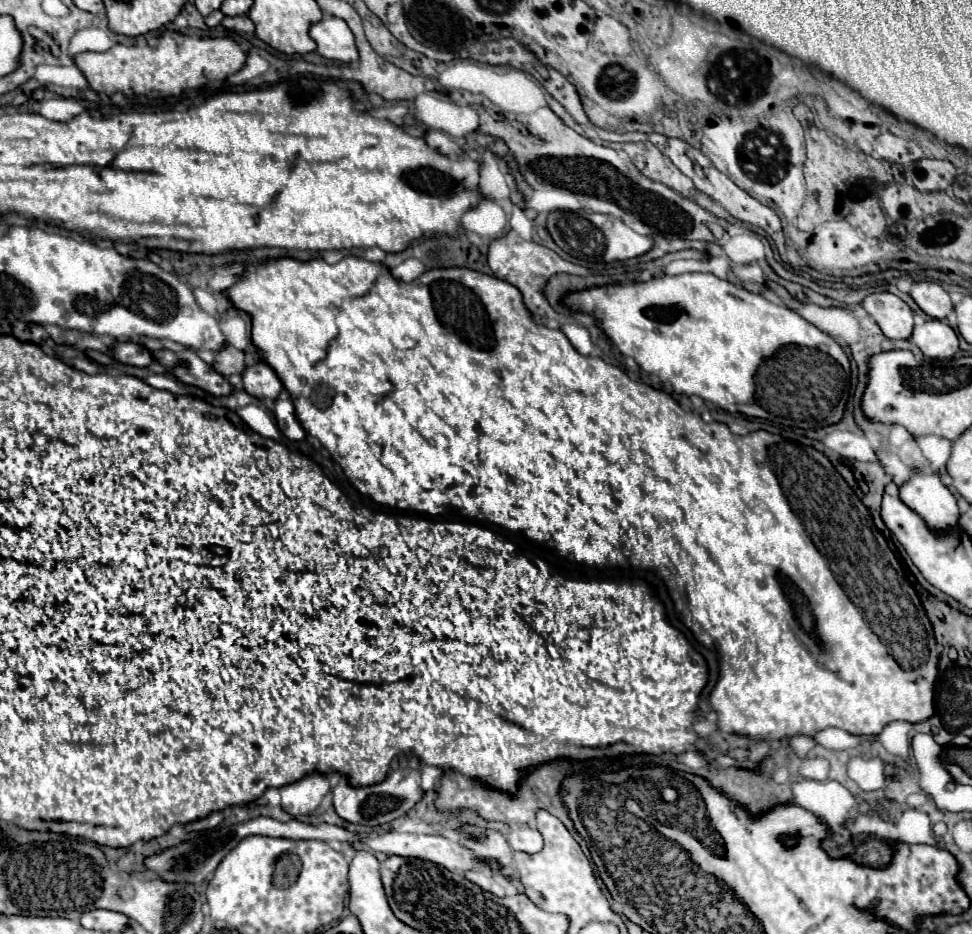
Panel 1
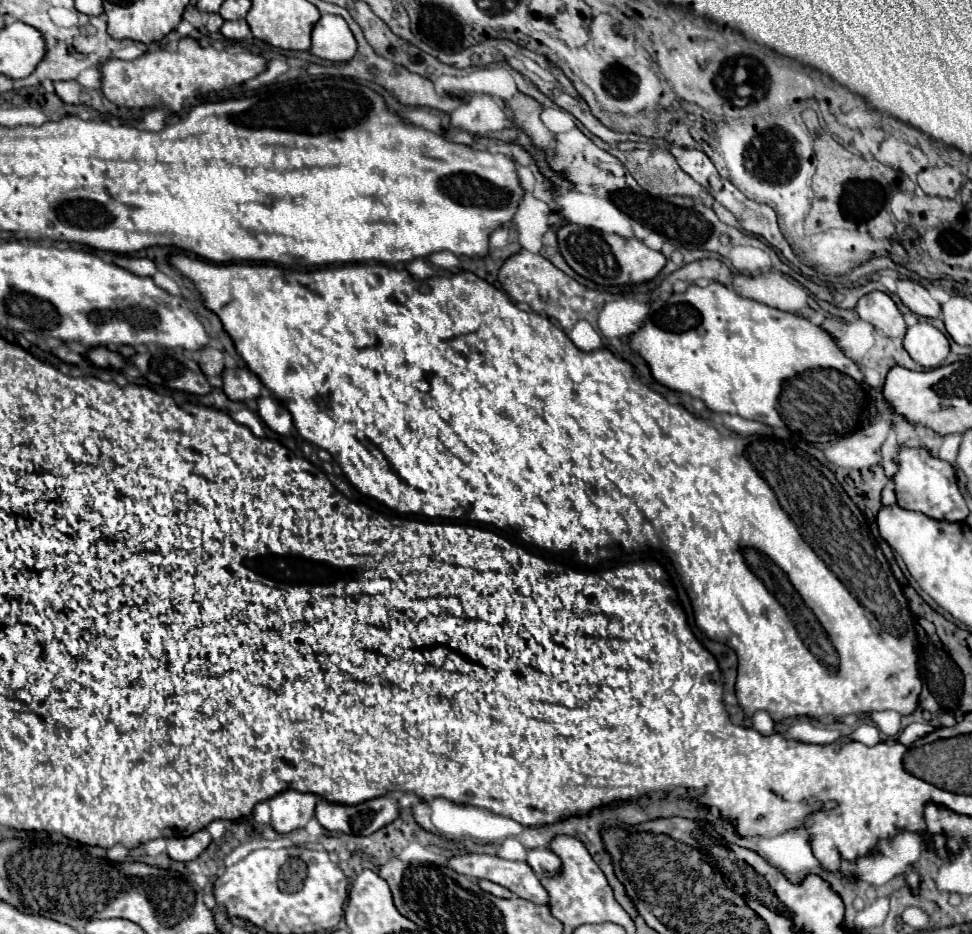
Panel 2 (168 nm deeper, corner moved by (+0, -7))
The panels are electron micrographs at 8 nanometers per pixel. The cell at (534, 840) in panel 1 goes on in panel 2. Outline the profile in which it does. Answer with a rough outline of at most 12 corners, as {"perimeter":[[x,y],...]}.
{"perimeter":[[532,848],[526,862],[536,876],[552,876],[560,858],[548,848]]}

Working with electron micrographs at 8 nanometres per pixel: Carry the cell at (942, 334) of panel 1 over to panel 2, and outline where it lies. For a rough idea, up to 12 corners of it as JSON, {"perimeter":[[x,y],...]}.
{"perimeter":[[928,322],[910,326],[904,348],[924,368],[950,354],[948,338]]}

